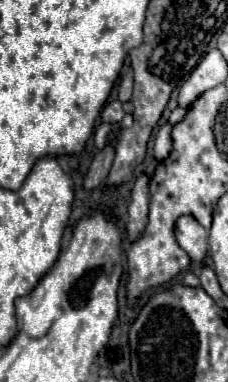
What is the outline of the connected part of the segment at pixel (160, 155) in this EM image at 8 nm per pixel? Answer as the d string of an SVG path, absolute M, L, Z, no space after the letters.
M163 124L155 136L155 158L161 162L165 160L165 156L169 156L171 148L173 148L173 140L171 140L171 124Z

